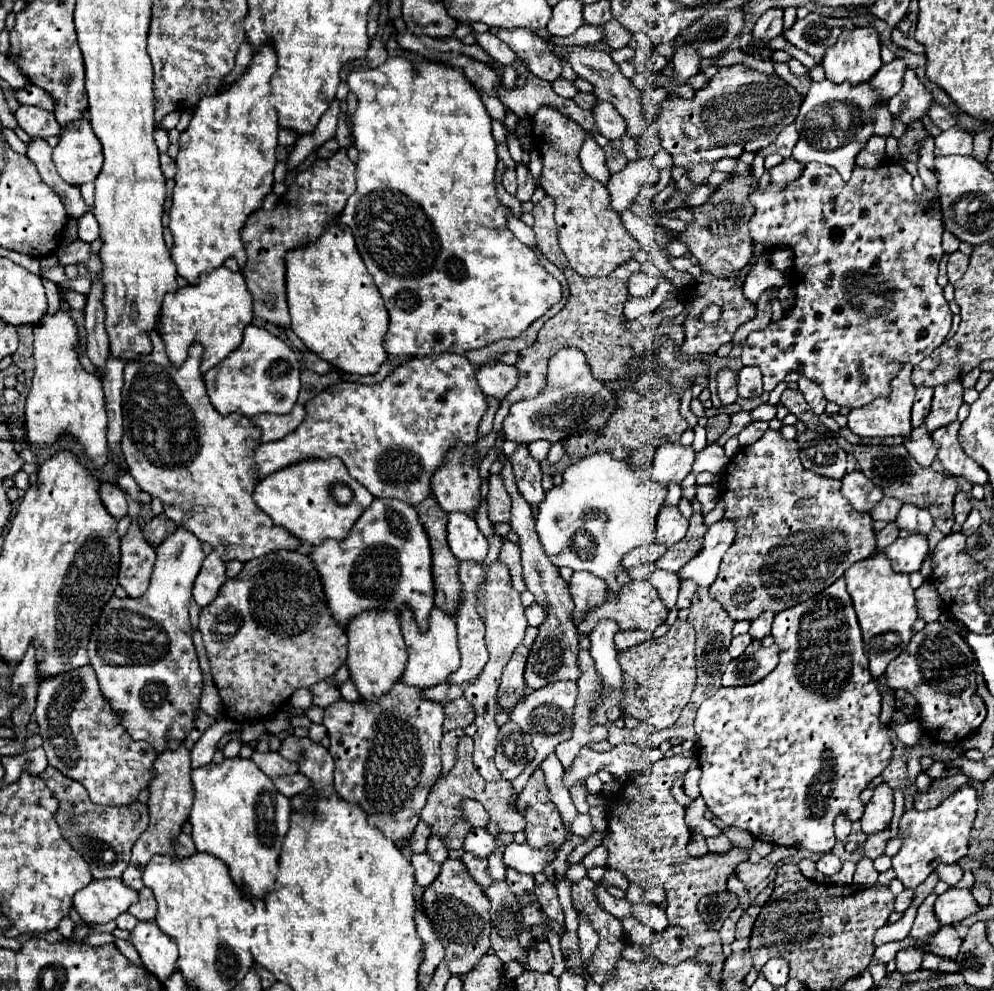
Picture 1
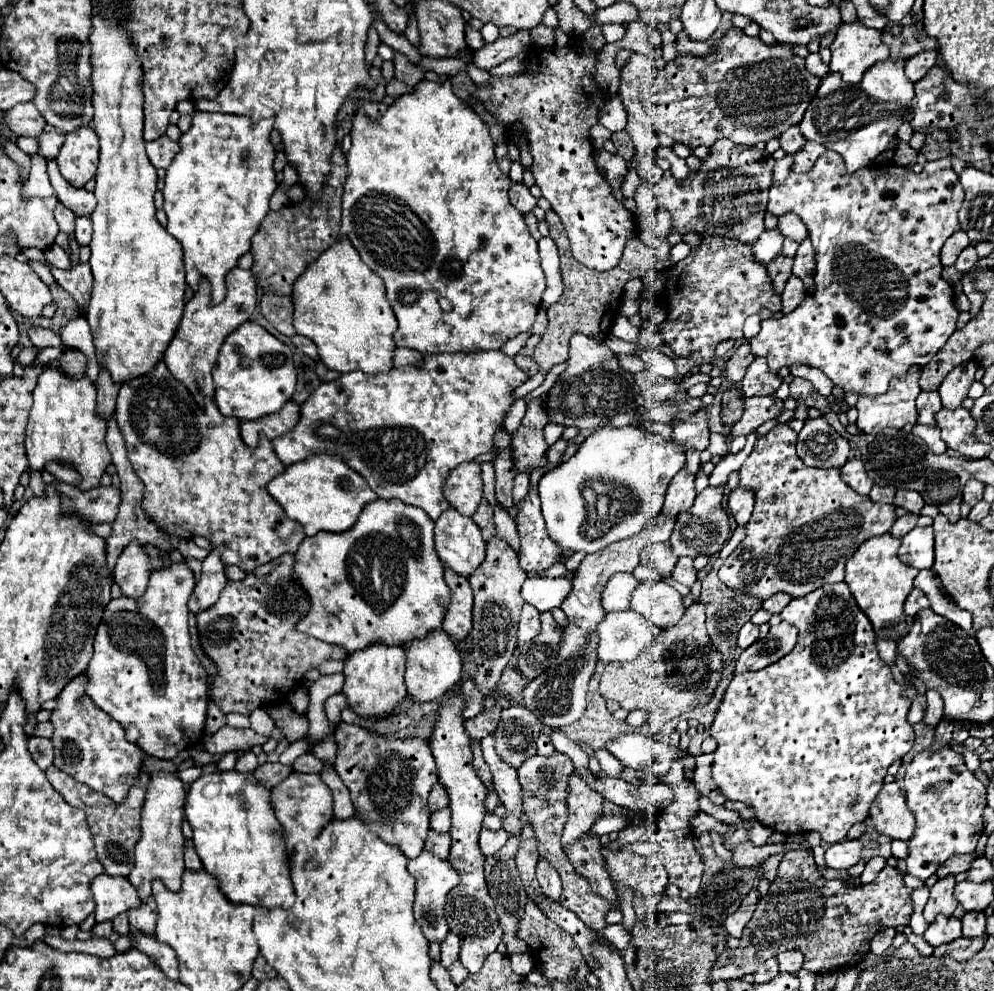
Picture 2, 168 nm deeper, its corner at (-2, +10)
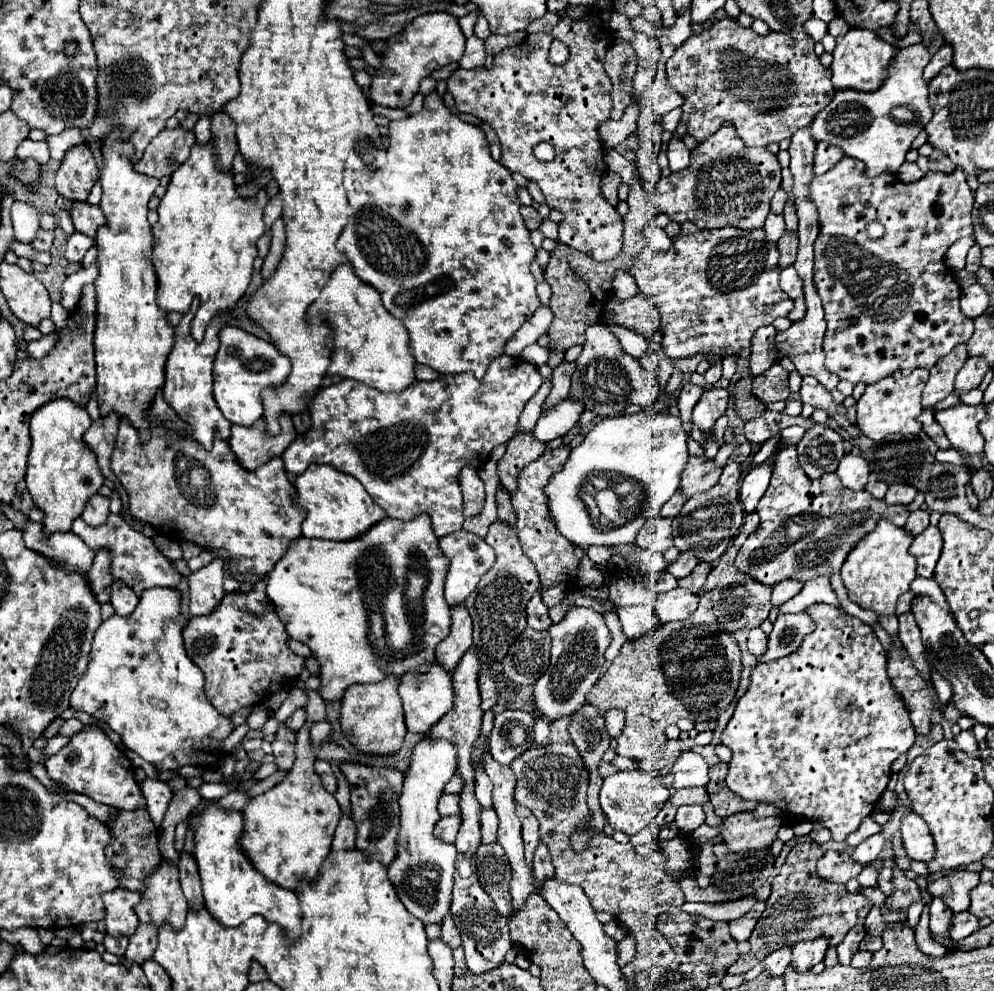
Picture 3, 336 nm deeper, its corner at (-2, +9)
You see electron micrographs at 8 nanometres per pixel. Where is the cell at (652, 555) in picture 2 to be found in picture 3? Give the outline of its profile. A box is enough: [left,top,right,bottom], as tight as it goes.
[636,515,674,553]

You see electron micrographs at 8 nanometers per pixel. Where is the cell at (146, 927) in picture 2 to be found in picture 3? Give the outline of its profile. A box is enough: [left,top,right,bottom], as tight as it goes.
[126,923,158,965]

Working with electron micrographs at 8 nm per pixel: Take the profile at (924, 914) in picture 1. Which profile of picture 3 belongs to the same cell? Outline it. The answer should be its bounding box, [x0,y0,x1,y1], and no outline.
[928,871,978,913]

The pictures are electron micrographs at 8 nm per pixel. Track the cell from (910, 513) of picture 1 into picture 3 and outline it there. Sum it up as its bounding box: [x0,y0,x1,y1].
[884,483,918,505]

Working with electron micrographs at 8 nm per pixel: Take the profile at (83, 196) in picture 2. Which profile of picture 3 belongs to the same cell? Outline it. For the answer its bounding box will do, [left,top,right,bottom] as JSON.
[70,201,104,237]

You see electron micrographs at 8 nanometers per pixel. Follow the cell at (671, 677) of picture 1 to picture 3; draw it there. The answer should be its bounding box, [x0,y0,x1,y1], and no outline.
[586,597,742,761]

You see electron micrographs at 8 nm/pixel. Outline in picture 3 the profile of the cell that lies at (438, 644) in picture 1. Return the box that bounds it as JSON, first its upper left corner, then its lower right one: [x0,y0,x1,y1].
[400,661,454,733]

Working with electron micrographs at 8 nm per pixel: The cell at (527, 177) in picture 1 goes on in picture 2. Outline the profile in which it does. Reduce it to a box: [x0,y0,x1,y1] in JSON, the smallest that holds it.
[510,184,538,214]

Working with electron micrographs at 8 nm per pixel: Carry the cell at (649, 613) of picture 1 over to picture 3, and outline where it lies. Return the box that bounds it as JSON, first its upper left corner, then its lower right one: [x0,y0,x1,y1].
[654,589,698,625]

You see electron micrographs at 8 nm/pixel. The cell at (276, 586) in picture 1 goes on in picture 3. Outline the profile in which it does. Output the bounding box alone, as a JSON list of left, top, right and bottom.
[184,575,306,717]

